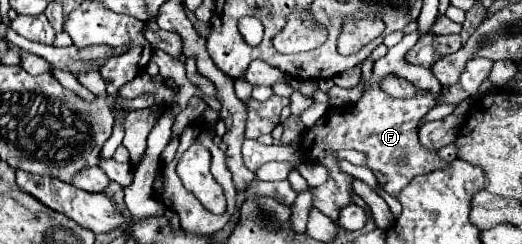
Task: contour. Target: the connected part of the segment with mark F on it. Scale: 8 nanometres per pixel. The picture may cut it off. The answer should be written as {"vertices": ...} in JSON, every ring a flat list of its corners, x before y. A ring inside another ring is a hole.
{"vertices":[[417,31,405,35,395,47,389,49,389,53,375,61,373,67,373,75,371,75,371,83,367,87,367,91,363,93,363,97,349,105,349,107,331,107,327,109,327,113,309,129,305,129,303,139,301,139,301,153,305,157,305,161,313,163,321,163,323,167,327,167,329,177,325,183,321,183,319,187,313,189,313,205,327,215,329,219,337,221,339,219,339,211,345,205,351,205,351,195,353,195,353,177,345,171,341,171,339,167,339,159,337,159,337,151,341,149,355,149,367,155,365,165,373,171,377,183,381,185,383,191,387,191,389,195,397,197,399,191,417,175,425,175,437,169,447,169,449,163,443,161,439,157,437,151,427,149,419,143,419,127,421,127,421,119,441,101,443,97,443,87,441,83,435,79,435,75,431,73,431,69,425,67,415,67,403,61,405,53,417,43],[387,75,395,75,399,79,411,81,419,91,419,95,411,97,411,99,395,99,389,93,385,93,381,89,381,79,385,79]]}

